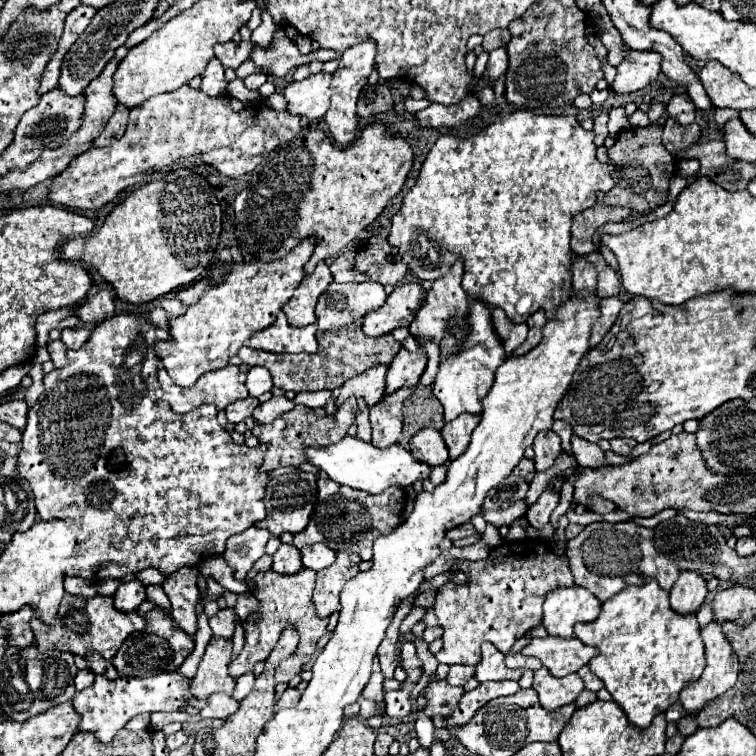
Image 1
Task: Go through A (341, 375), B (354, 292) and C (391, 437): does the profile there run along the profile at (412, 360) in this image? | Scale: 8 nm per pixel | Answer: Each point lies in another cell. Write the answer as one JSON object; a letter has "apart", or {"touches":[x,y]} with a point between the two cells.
{"A":{"touches":[395,355]},"B":"apart","C":{"touches":[400,389]}}

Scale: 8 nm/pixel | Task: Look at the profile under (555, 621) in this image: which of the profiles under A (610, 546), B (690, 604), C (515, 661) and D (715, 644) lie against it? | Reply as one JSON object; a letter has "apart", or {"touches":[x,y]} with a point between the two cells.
{"A":{"touches":[589,591]},"B":"apart","C":"apart","D":"apart"}

